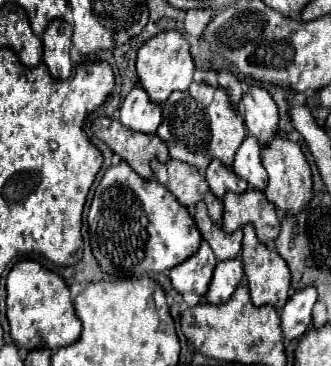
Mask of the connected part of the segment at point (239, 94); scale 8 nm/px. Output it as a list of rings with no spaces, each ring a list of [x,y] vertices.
[[[221,69],[221,71],[217,73],[217,77],[219,77],[219,85],[229,93],[231,101],[233,101],[235,105],[239,105],[241,99],[243,99],[243,87],[241,87],[239,79],[237,79],[231,71],[227,71],[227,69]]]

